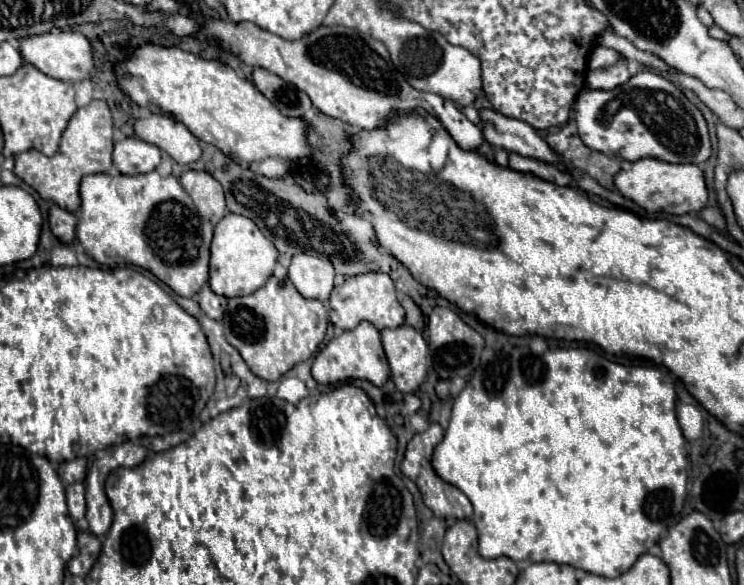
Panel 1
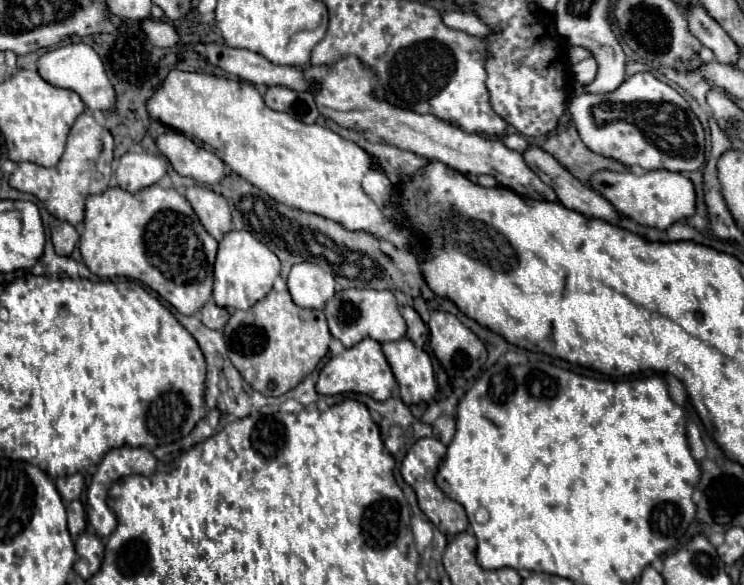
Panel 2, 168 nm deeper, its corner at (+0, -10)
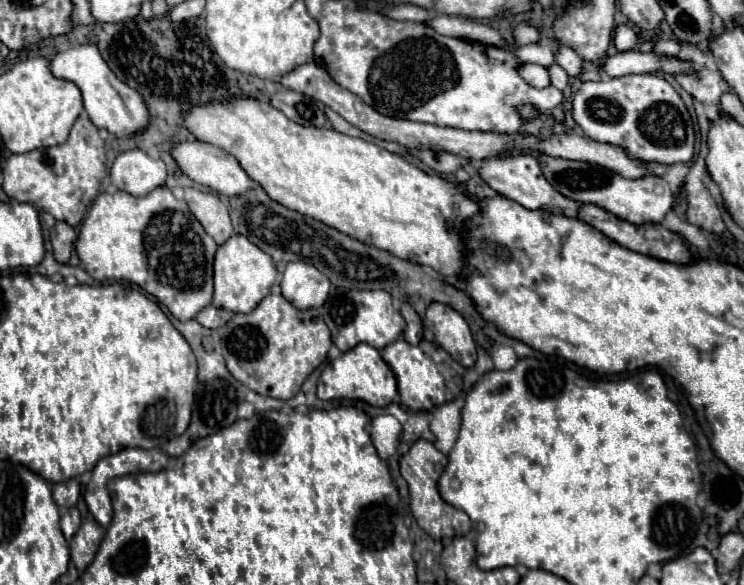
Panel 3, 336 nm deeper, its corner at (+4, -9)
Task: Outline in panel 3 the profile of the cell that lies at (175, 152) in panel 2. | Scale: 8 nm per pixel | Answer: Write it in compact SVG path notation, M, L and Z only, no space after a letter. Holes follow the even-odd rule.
M179 141L173 145L171 149L171 157L175 159L175 163L179 165L179 169L189 175L195 183L205 185L213 191L219 191L221 195L227 197L235 197L245 193L247 189L251 189L255 183L247 177L247 173L241 169L241 165L237 163L237 159L209 143L201 143L201 141Z

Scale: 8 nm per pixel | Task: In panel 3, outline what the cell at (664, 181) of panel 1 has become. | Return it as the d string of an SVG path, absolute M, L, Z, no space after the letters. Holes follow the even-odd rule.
M539 155L539 165L545 179L565 197L583 203L595 203L609 213L625 219L629 223L661 223L663 217L673 209L675 193L671 187L657 175L645 175L645 179L625 179L607 167L585 163L585 161L571 161L571 159L557 159L551 155Z

